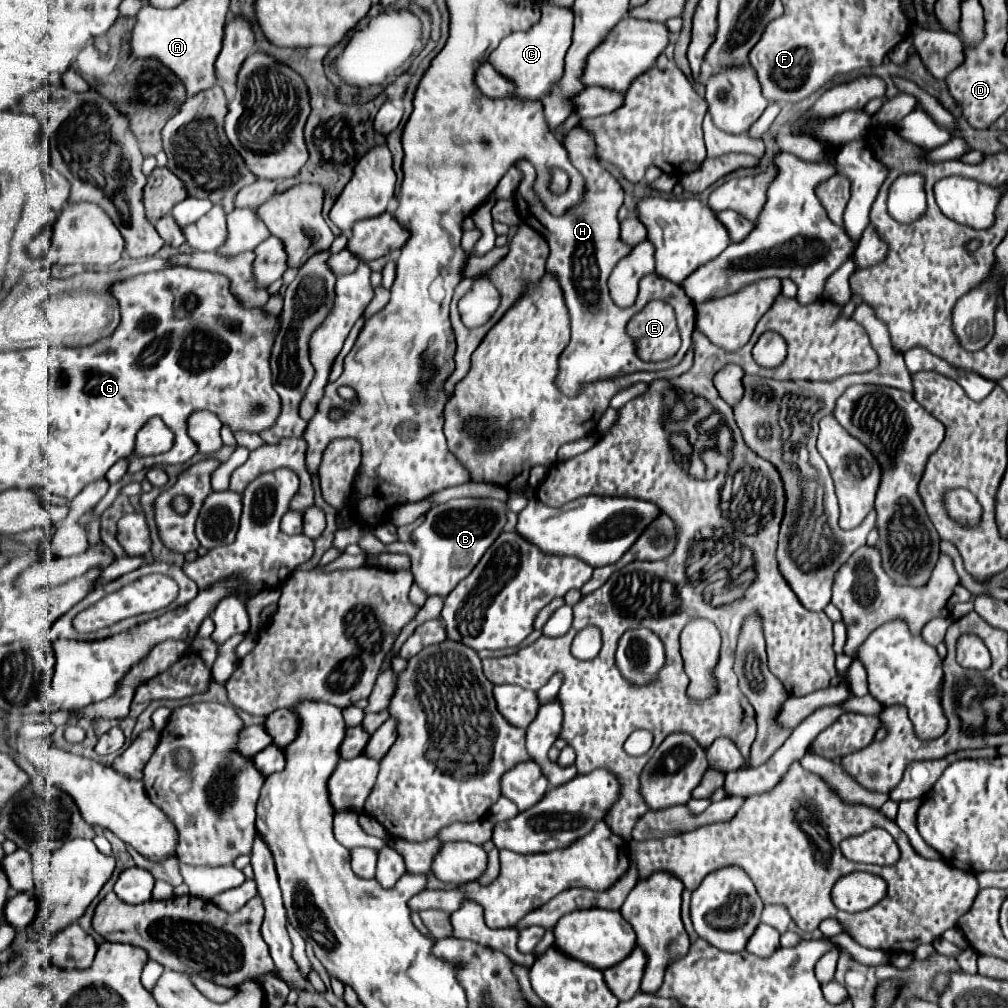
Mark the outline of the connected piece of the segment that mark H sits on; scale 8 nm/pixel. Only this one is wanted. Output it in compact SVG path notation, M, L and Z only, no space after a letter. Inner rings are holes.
M577 124L565 138L563 146L569 154L571 164L583 174L585 178L585 192L583 192L583 204L573 206L561 216L553 216L545 210L545 206L535 198L533 194L534 181L536 179L536 170L526 159L520 159L517 162L517 168L521 170L523 178L515 190L515 204L521 214L521 220L529 226L533 226L541 236L545 236L551 254L547 258L547 272L557 274L565 304L571 316L571 342L559 356L559 372L555 378L555 386L559 392L567 398L575 398L581 394L581 388L599 382L599 380L611 380L619 378L623 374L631 374L637 370L663 370L671 368L681 362L685 356L689 344L691 344L691 334L695 330L695 306L687 298L681 286L659 278L657 274L647 274L641 280L639 296L633 306L621 308L617 306L611 296L609 296L609 286L607 278L613 272L615 264L619 262L621 256L625 256L631 246L625 246L619 238L619 220L617 212L623 204L623 188L617 182L609 170L605 170L597 158L597 144L595 136L585 130L581 124ZM651 300L663 300L675 308L677 316L677 326L681 332L681 348L675 356L663 360L663 362L643 362L637 352L633 340L625 334L627 322L641 312Z

